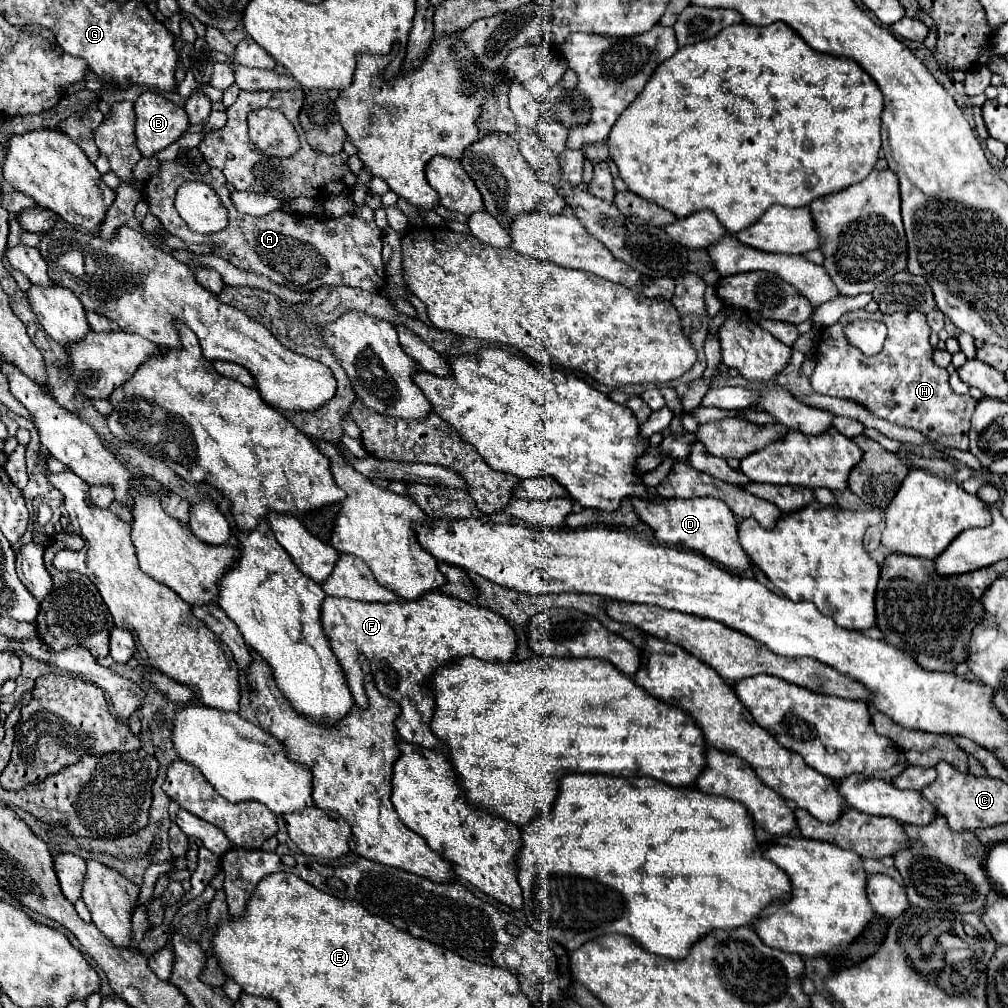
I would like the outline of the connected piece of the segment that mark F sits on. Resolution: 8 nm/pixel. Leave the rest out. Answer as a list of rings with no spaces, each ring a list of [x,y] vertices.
[[[429,591],[417,601],[401,599],[395,603],[361,603],[327,597],[321,617],[323,629],[345,671],[355,703],[361,705],[361,709],[369,705],[359,663],[359,655],[363,653],[371,665],[377,689],[403,709],[403,717],[397,717],[395,721],[397,735],[427,749],[445,749],[445,743],[435,737],[429,727],[435,707],[429,679],[435,671],[447,661],[463,655],[473,655],[491,663],[507,663],[517,649],[517,635],[501,615],[439,591]]]

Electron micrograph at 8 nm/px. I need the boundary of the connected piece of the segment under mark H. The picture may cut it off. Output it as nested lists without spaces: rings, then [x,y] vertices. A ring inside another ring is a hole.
[[[865,309],[853,311],[853,313],[845,313],[835,325],[823,329],[817,351],[815,351],[815,373],[811,377],[811,385],[817,393],[823,395],[831,395],[831,397],[841,397],[841,399],[851,399],[857,401],[859,405],[863,405],[871,415],[879,417],[879,419],[887,419],[895,425],[903,425],[903,427],[911,427],[921,431],[923,435],[927,435],[929,439],[947,445],[947,447],[955,447],[961,451],[969,449],[969,417],[973,415],[973,405],[977,403],[969,393],[967,395],[957,395],[951,385],[949,385],[949,373],[941,367],[937,367],[933,363],[933,347],[929,343],[929,335],[931,329],[927,325],[927,319],[923,313],[891,313],[885,315],[881,311],[875,313],[867,313]],[[857,319],[877,319],[883,321],[889,329],[887,339],[885,339],[885,347],[879,355],[875,357],[865,357],[859,349],[855,349],[853,345],[847,343],[847,339],[843,337],[843,327]]]

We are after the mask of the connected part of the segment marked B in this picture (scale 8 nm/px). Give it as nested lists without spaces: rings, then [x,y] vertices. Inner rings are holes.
[[[145,91],[135,101],[135,137],[143,157],[153,157],[177,141],[189,127],[183,107],[155,91]]]

